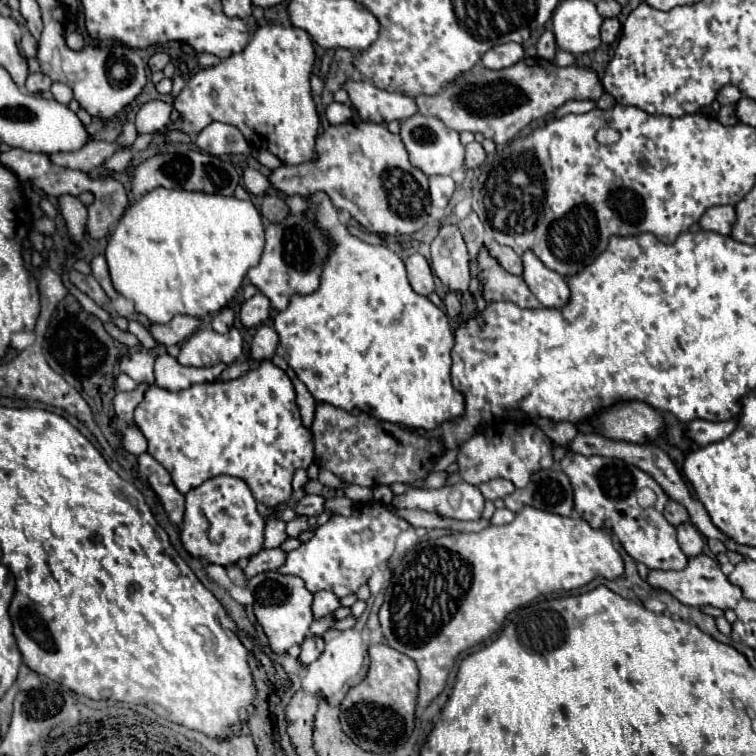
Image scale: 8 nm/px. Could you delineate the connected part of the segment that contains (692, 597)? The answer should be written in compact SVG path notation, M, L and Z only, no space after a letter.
M699 554L695 558L689 558L687 568L683 568L679 572L677 570L667 570L667 572L665 570L653 570L647 580L649 580L649 584L671 592L679 602L689 604L689 606L705 606L705 604L711 604L715 608L727 610L727 608L735 608L737 602L743 598L739 586L731 584L727 580L727 576L721 572L719 562L715 562L713 558L709 558L705 554Z

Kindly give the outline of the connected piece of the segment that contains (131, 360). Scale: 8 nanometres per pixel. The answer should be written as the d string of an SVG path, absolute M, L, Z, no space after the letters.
M135 352L135 354L129 354L129 356L121 358L121 372L131 376L137 384L141 384L141 382L151 384L155 380L153 362L155 362L155 358L151 354Z

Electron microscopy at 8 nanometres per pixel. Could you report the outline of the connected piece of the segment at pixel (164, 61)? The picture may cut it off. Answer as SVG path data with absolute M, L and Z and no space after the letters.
M155 52L151 58L149 58L149 70L151 72L159 72L159 70L163 70L167 64L169 64L169 54L165 54L165 52Z

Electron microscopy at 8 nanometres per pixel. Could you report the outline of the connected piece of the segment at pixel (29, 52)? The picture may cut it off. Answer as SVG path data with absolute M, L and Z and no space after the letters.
M25 32L25 34L23 34L21 50L23 50L25 58L35 58L35 54L37 54L37 40L35 40L29 32Z

